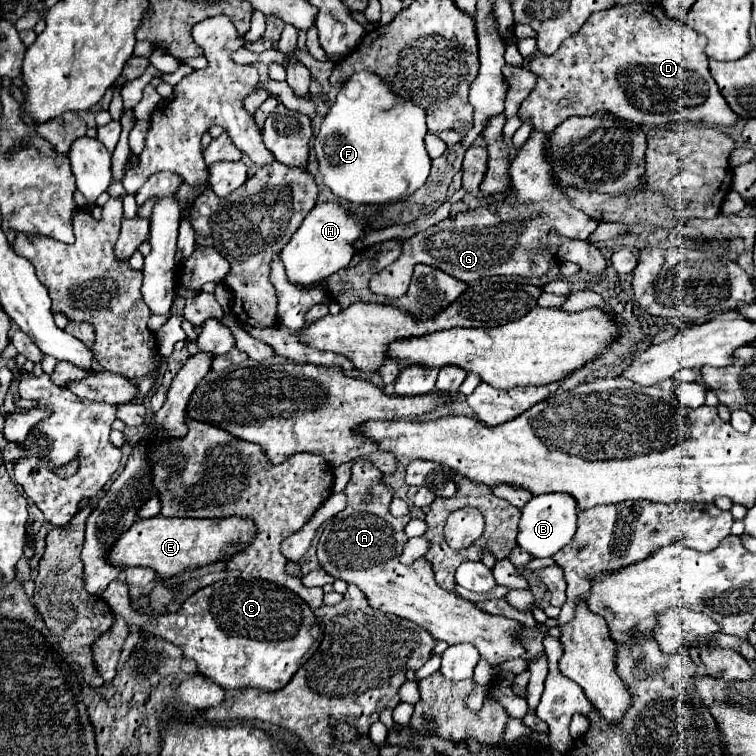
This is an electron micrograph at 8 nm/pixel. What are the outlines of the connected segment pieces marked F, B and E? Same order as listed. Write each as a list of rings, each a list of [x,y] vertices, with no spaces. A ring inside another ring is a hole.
[[[371,72],[353,74],[339,90],[315,138],[315,156],[325,186],[351,204],[393,204],[415,194],[429,176],[431,158],[425,150],[425,112],[391,94],[389,86]],[[373,108],[377,114],[369,114]]]
[[[541,494],[541,496],[533,496],[521,510],[517,542],[533,558],[547,558],[571,542],[575,528],[577,528],[575,500],[567,494]]]
[[[163,518],[137,520],[113,546],[109,548],[107,562],[117,568],[145,566],[159,574],[159,578],[171,578],[185,570],[223,560],[233,552],[233,546],[241,546],[253,540],[255,526],[243,518],[219,518],[219,520],[193,520],[193,518]]]

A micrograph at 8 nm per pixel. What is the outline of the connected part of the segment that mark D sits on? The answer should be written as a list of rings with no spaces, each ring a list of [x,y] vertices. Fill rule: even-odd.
[[[625,4],[613,6],[591,14],[583,28],[569,36],[553,56],[533,56],[527,62],[527,68],[537,76],[537,84],[531,94],[521,102],[519,118],[521,122],[531,122],[533,132],[549,134],[559,122],[569,116],[591,116],[593,112],[609,112],[617,118],[629,120],[637,126],[647,128],[673,128],[679,122],[707,122],[719,126],[731,126],[737,122],[737,116],[727,106],[725,98],[717,90],[715,80],[709,74],[707,58],[703,54],[705,38],[669,18],[665,10],[657,4]]]

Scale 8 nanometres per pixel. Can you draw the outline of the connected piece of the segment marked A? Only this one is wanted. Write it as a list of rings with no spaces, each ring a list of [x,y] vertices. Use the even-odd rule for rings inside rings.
[[[367,458],[353,462],[351,480],[343,492],[347,496],[347,508],[333,516],[331,530],[323,530],[317,544],[319,566],[327,574],[345,580],[347,584],[355,584],[375,610],[397,614],[399,618],[421,624],[435,640],[445,640],[447,644],[473,644],[481,658],[493,666],[507,658],[521,656],[533,660],[539,656],[543,650],[543,636],[539,632],[531,632],[517,620],[481,612],[473,602],[443,590],[435,582],[431,564],[425,558],[417,558],[409,566],[401,564],[399,558],[407,544],[403,528],[409,522],[409,516],[393,518],[389,514],[393,492],[383,484],[381,472],[371,466]],[[365,496],[371,498],[369,504],[363,502]]]

